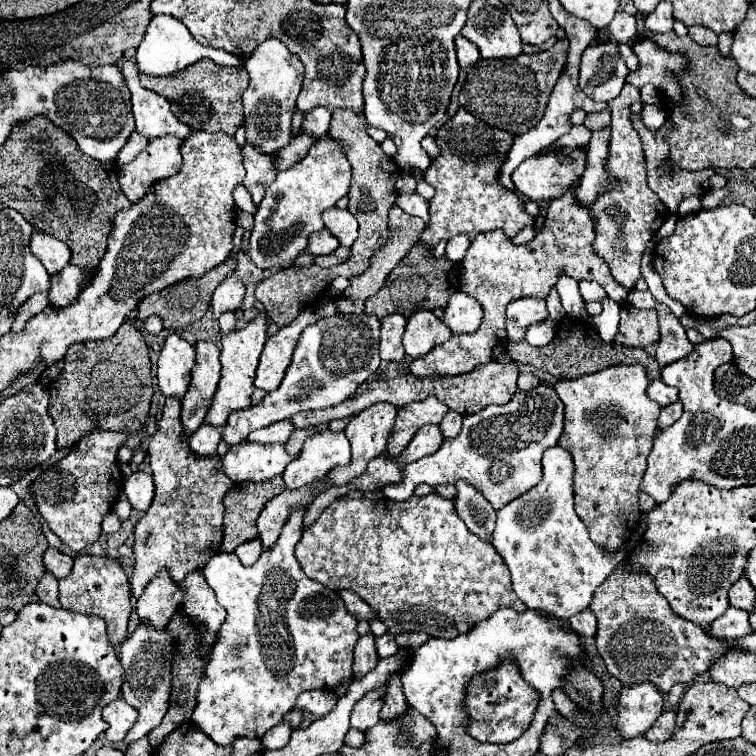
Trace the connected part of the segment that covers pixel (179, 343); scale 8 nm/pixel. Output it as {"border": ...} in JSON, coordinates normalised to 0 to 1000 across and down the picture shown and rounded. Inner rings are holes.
{"border":[[[228,440],[209,475],[209,512],[217,520],[217,525],[235,525],[241,528],[246,522],[249,507],[251,507],[251,491],[257,485],[257,456]]]}

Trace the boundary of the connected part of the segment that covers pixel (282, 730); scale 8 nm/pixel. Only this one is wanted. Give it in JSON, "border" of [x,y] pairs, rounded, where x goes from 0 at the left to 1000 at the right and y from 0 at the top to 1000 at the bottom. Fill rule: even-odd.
{"border":[[[368,956],[368,959],[362,959],[357,967],[352,967],[352,972],[347,975],[347,985],[349,985],[349,991],[368,991],[368,988],[376,988],[378,983],[381,983],[381,978],[384,978],[384,970],[386,970],[386,964],[384,964],[384,959],[381,956]]]}

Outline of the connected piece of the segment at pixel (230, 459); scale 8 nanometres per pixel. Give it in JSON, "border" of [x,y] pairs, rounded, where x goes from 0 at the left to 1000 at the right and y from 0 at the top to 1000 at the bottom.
{"border":[[[317,586],[291,604],[291,623],[310,639],[352,636],[376,626],[376,618],[389,604],[376,597],[376,589]]]}

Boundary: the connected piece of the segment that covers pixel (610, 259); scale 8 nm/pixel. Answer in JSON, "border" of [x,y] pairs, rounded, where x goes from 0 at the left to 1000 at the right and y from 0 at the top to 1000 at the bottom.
{"border":[[[828,112],[823,123],[804,136],[810,147],[810,184],[807,184],[807,208],[802,216],[804,231],[820,239],[810,253],[796,255],[788,269],[783,271],[783,287],[788,290],[788,321],[786,332],[804,348],[810,366],[828,382],[836,382],[839,374],[847,369],[847,343],[852,337],[854,321],[865,313],[873,298],[886,284],[876,266],[862,255],[854,245],[854,210],[849,200],[847,181],[833,160],[833,142],[836,136],[847,134],[847,118]]]}

